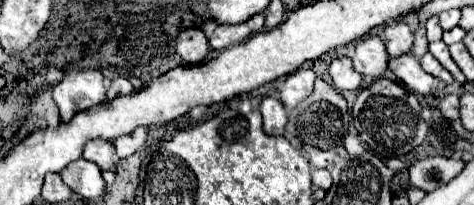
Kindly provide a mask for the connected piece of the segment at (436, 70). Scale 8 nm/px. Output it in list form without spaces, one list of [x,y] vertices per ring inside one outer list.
[[[430,52],[422,56],[420,64],[422,64],[422,68],[424,68],[428,74],[436,76],[438,80],[442,80],[442,82],[446,82],[446,84],[452,84],[452,82],[454,82],[454,78],[450,76],[450,72],[448,72],[448,70],[444,70],[444,68],[438,64],[438,60],[436,60],[434,56],[430,56]]]

